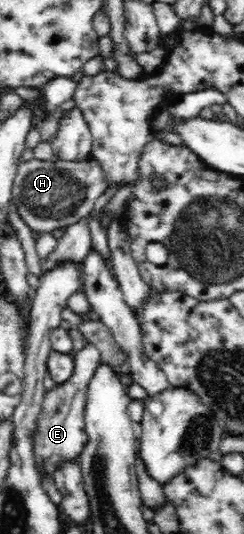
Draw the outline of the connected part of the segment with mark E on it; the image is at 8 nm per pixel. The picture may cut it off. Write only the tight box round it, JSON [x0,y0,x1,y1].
[32,342,101,476]

